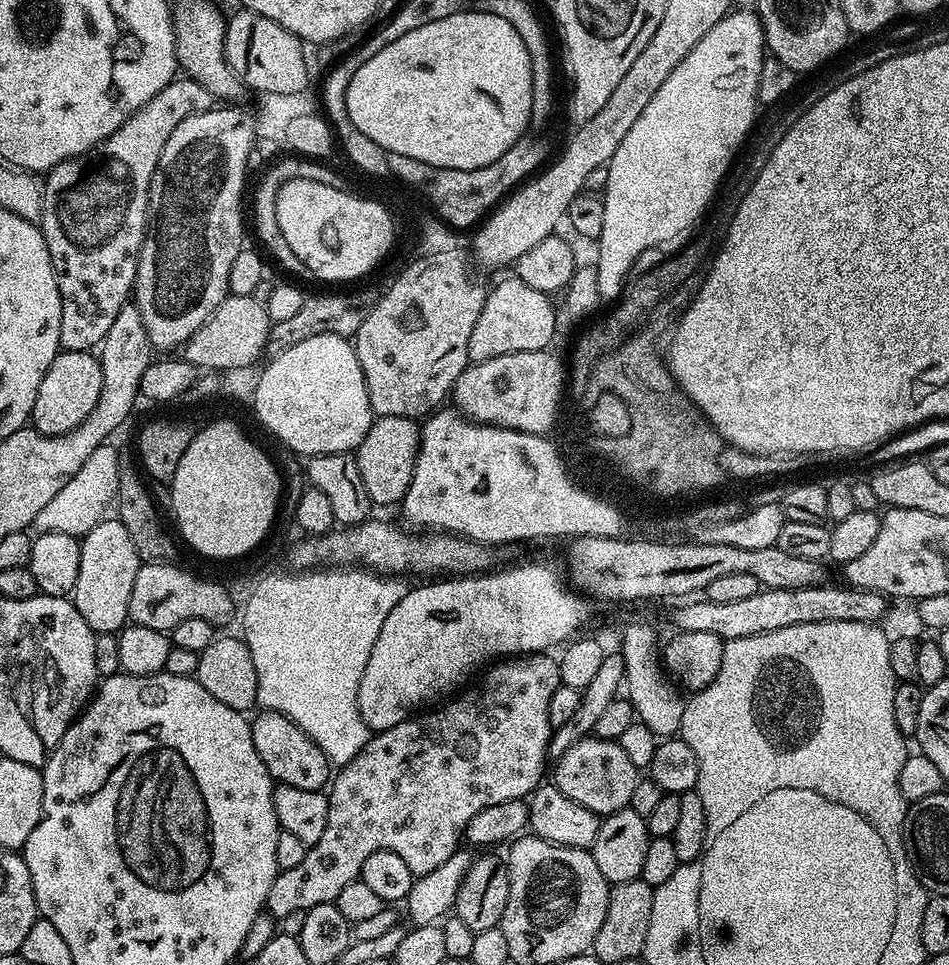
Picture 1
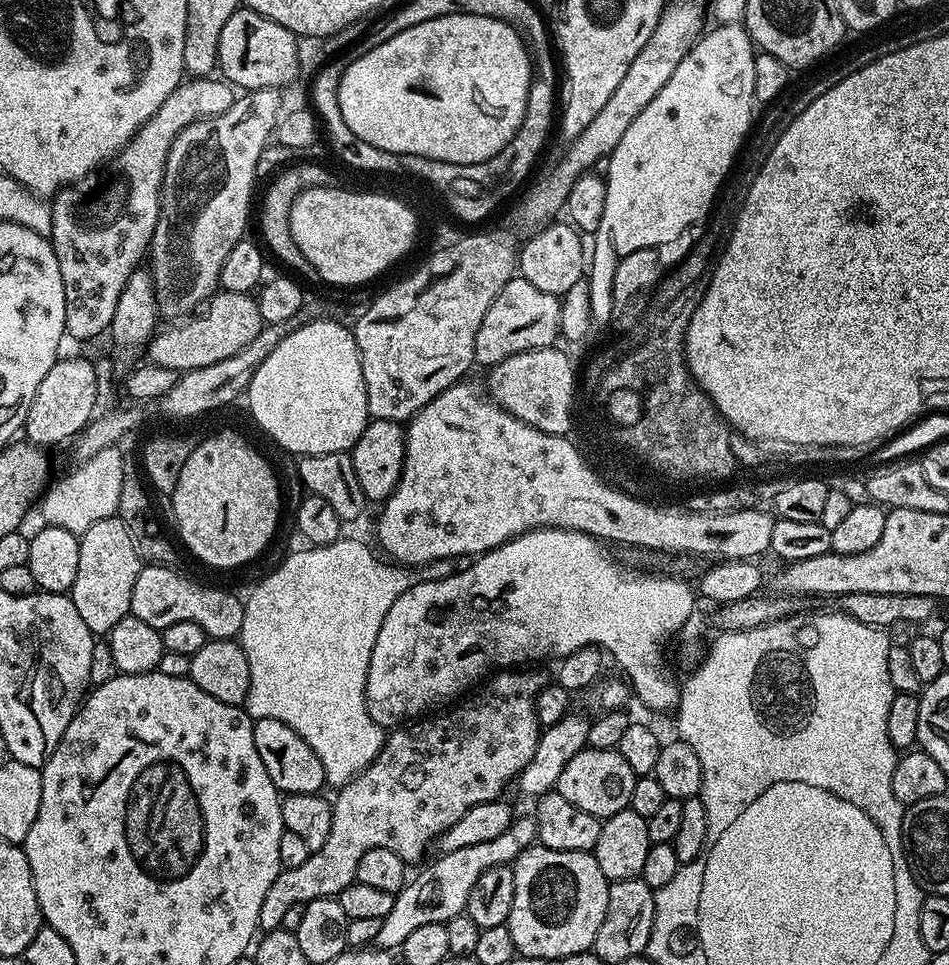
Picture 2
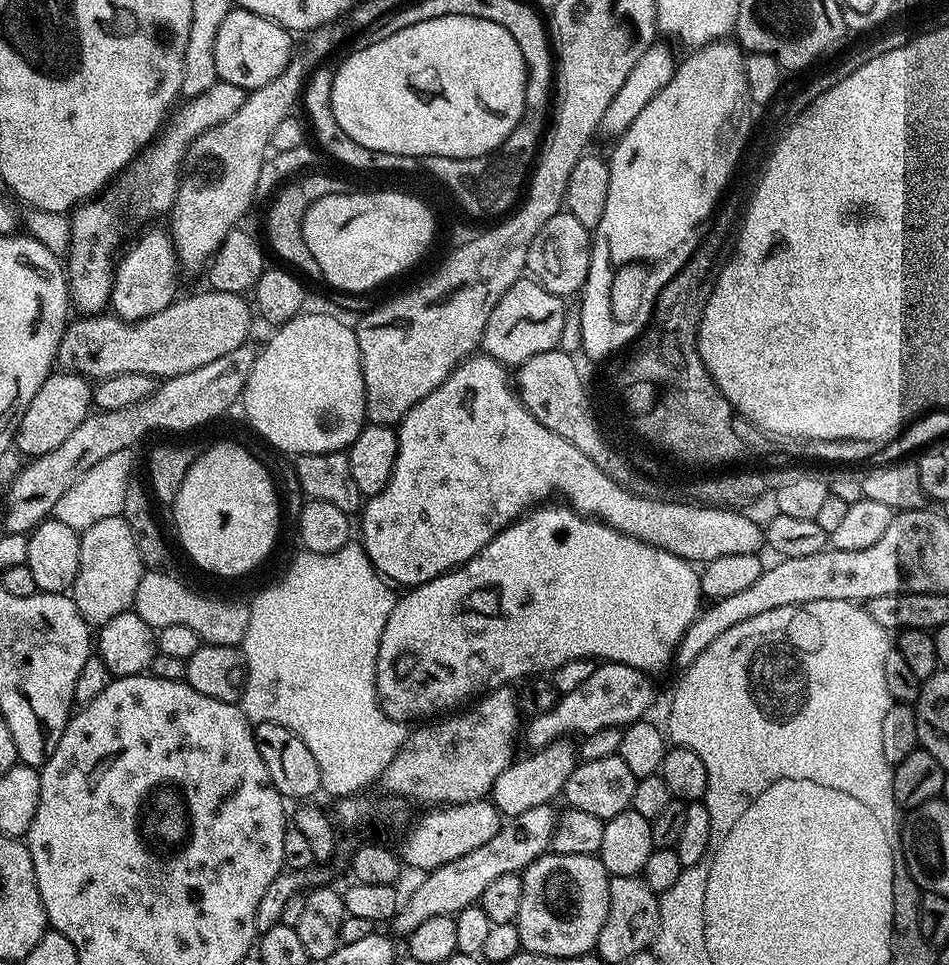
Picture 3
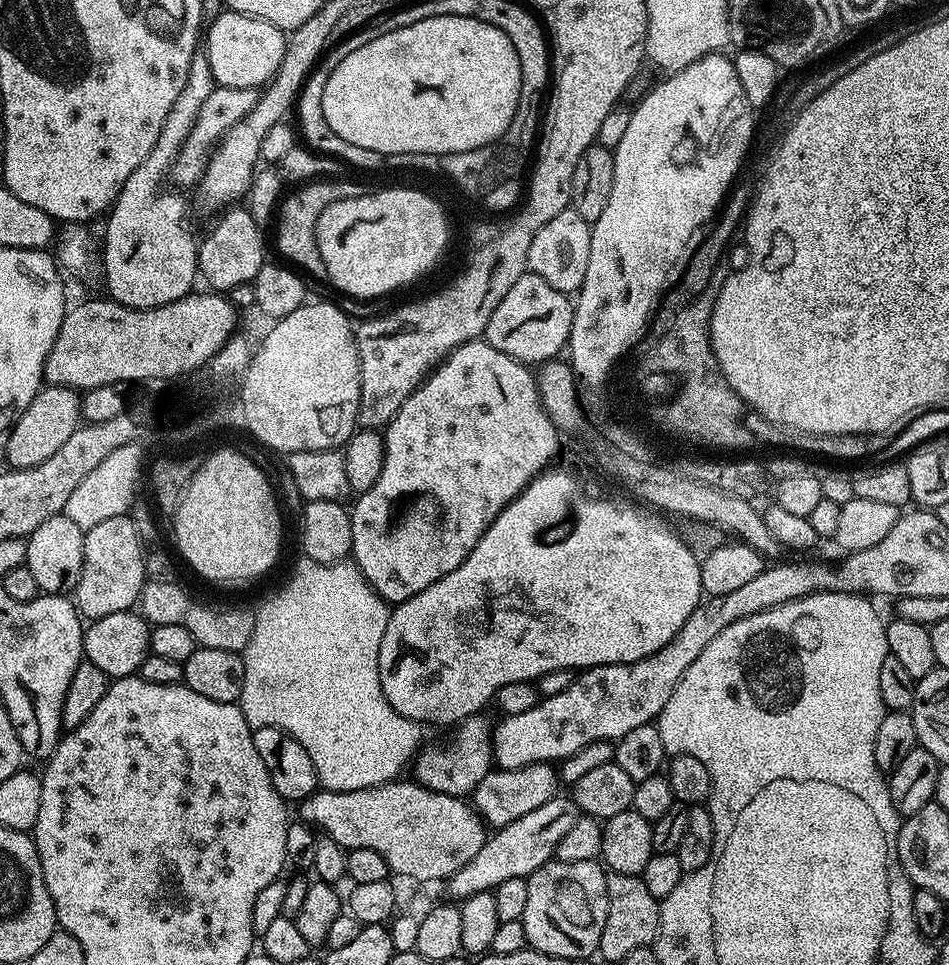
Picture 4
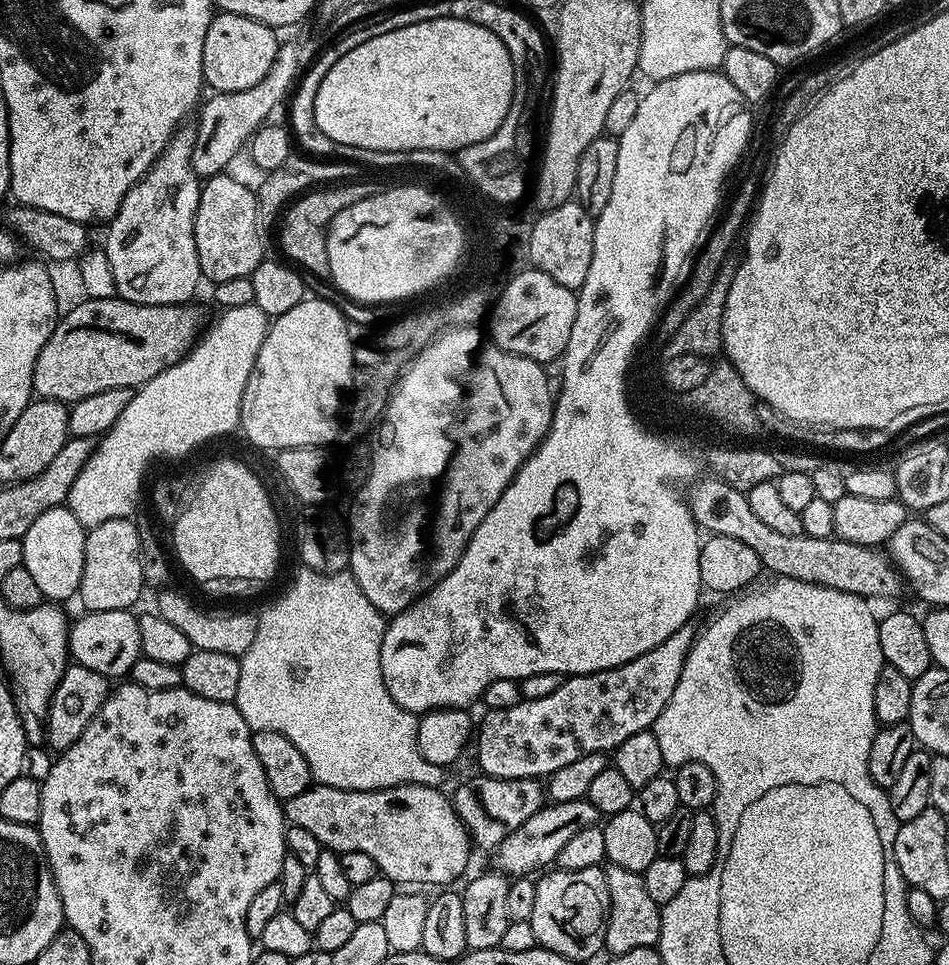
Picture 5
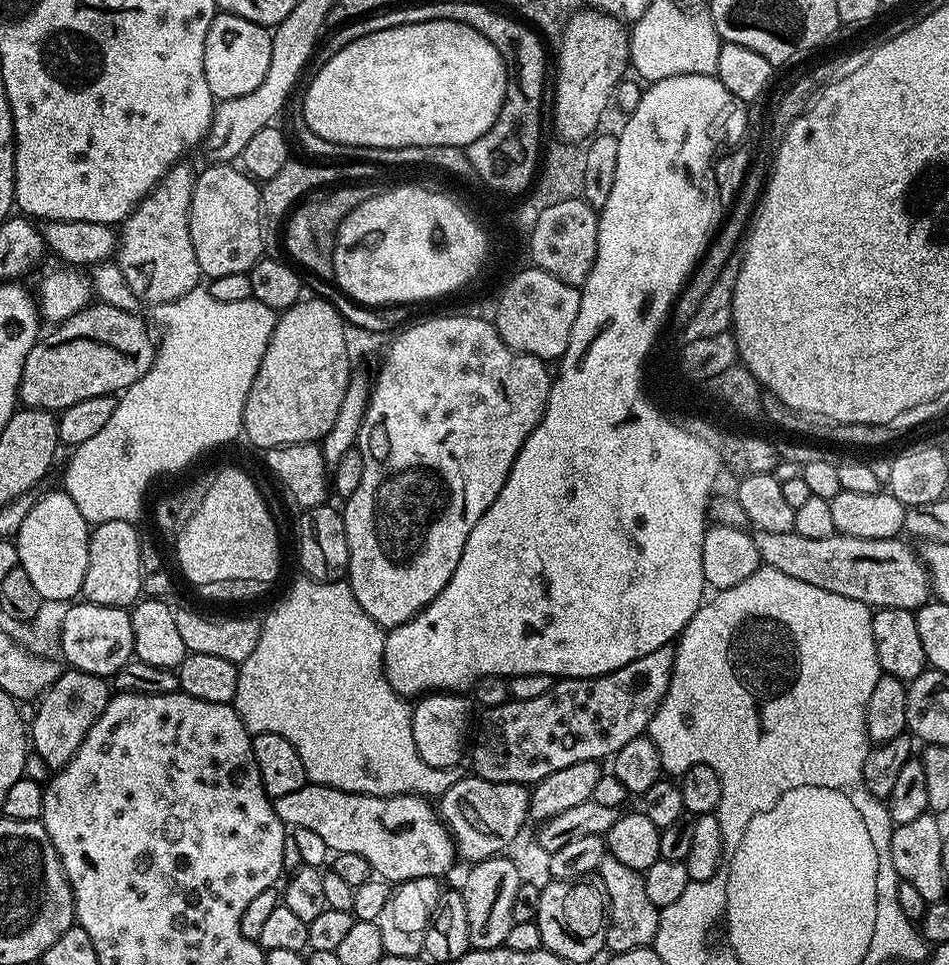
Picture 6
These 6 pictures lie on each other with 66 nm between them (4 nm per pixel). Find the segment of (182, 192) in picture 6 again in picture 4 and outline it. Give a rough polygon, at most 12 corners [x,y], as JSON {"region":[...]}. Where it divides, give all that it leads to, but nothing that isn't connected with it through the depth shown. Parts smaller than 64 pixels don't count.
{"region":[[198,54],[107,213],[102,280],[128,308],[193,291],[188,204],[164,188],[217,86]]}

